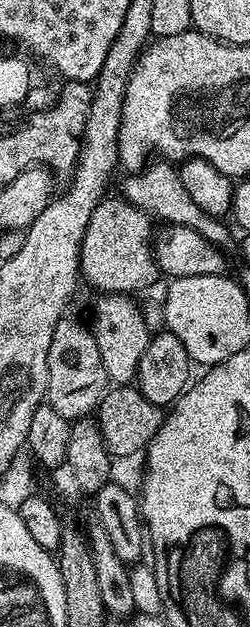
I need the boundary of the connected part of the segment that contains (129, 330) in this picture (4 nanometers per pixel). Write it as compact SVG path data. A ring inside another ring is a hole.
M103 294L95 302L89 325L97 340L97 352L101 352L101 364L105 364L108 379L115 386L130 386L136 381L139 361L149 348L153 333L146 326L143 307L134 297L125 294Z

